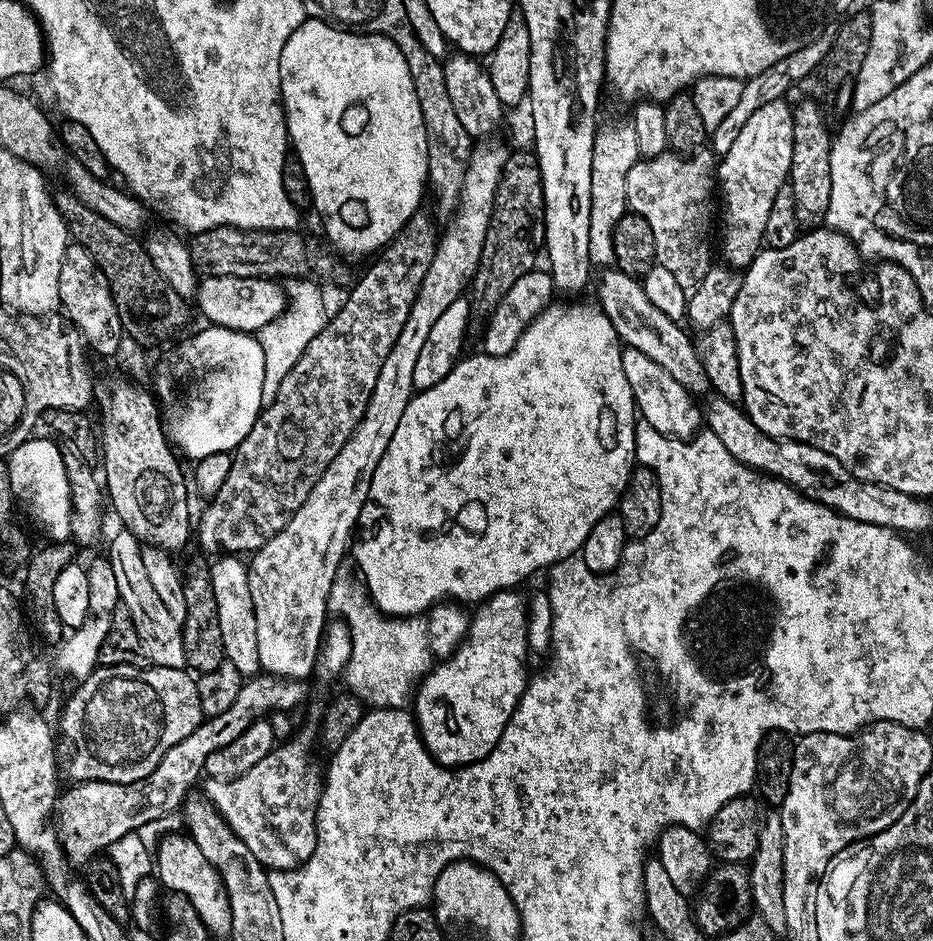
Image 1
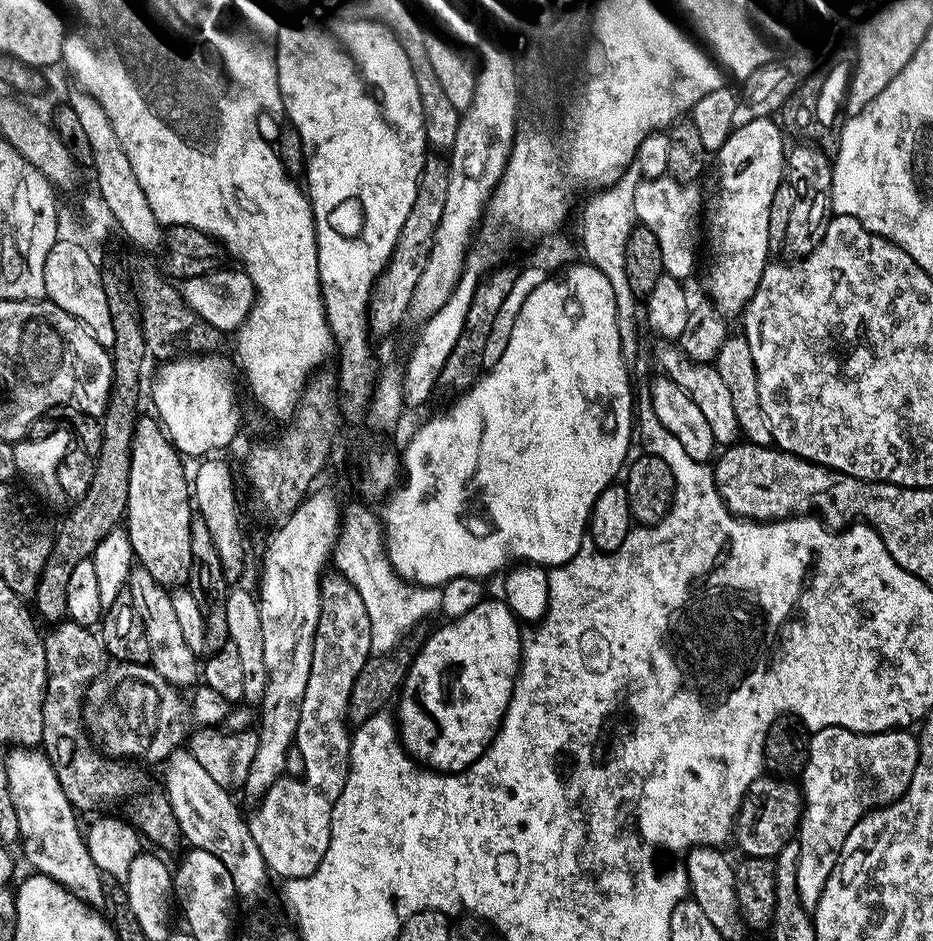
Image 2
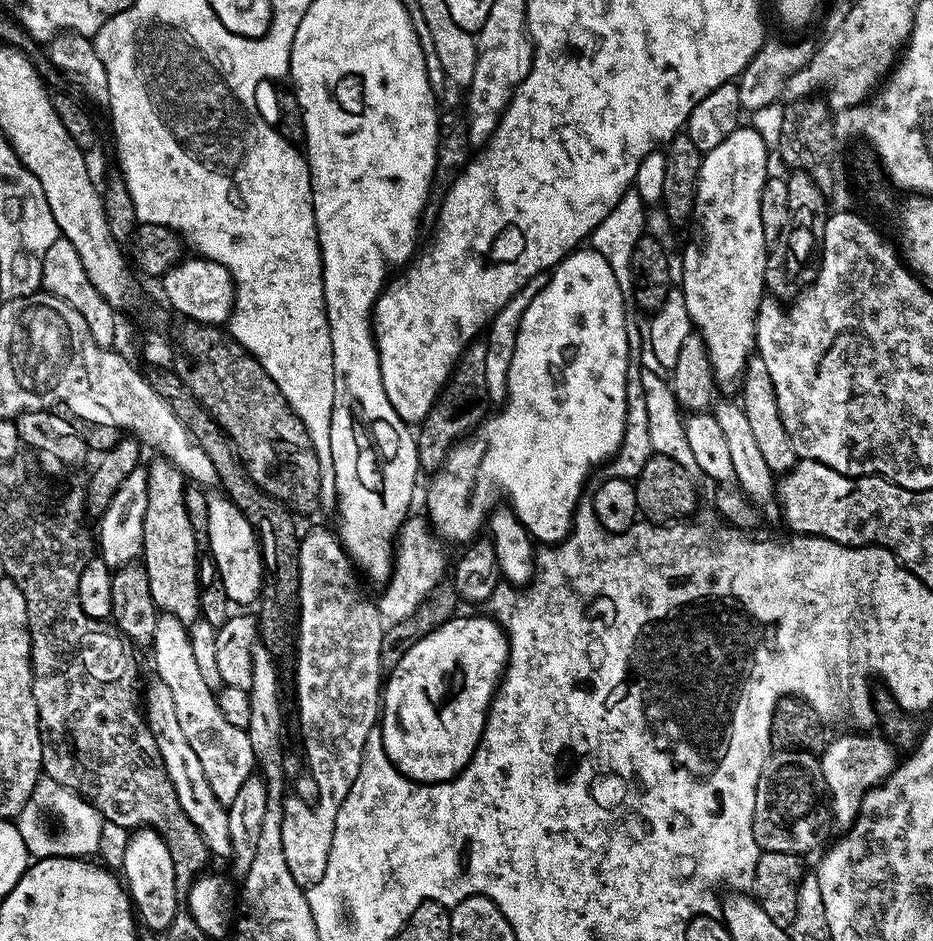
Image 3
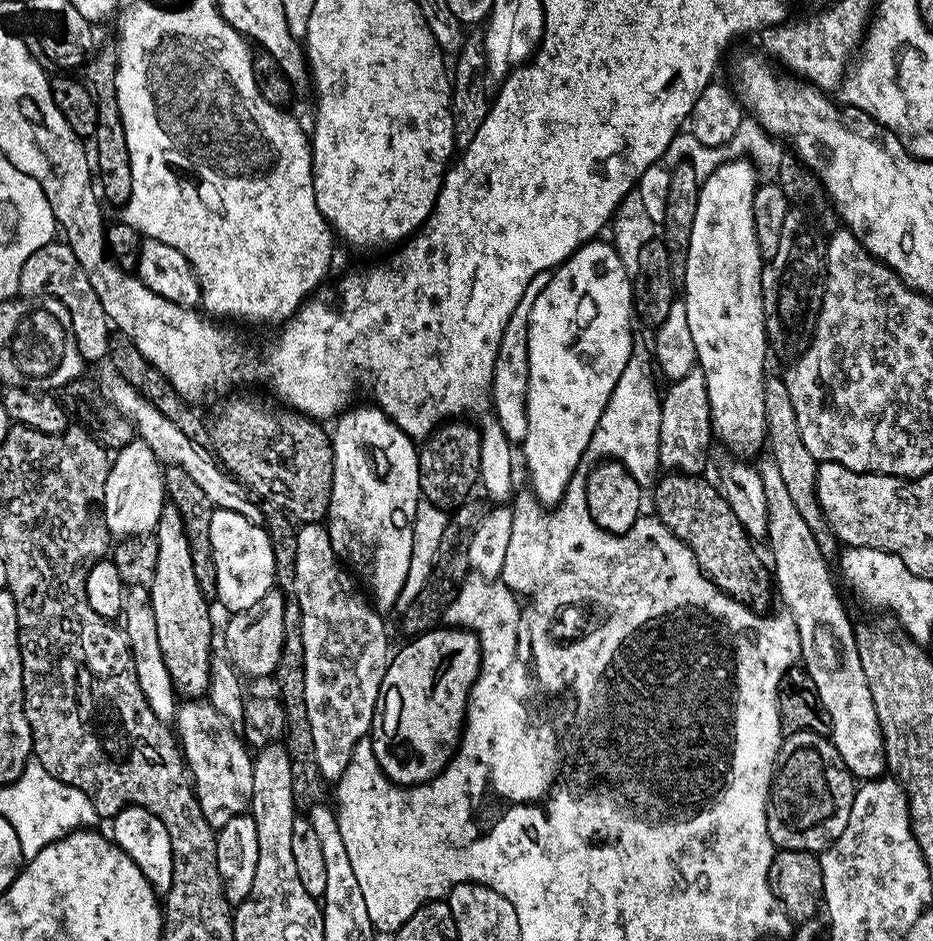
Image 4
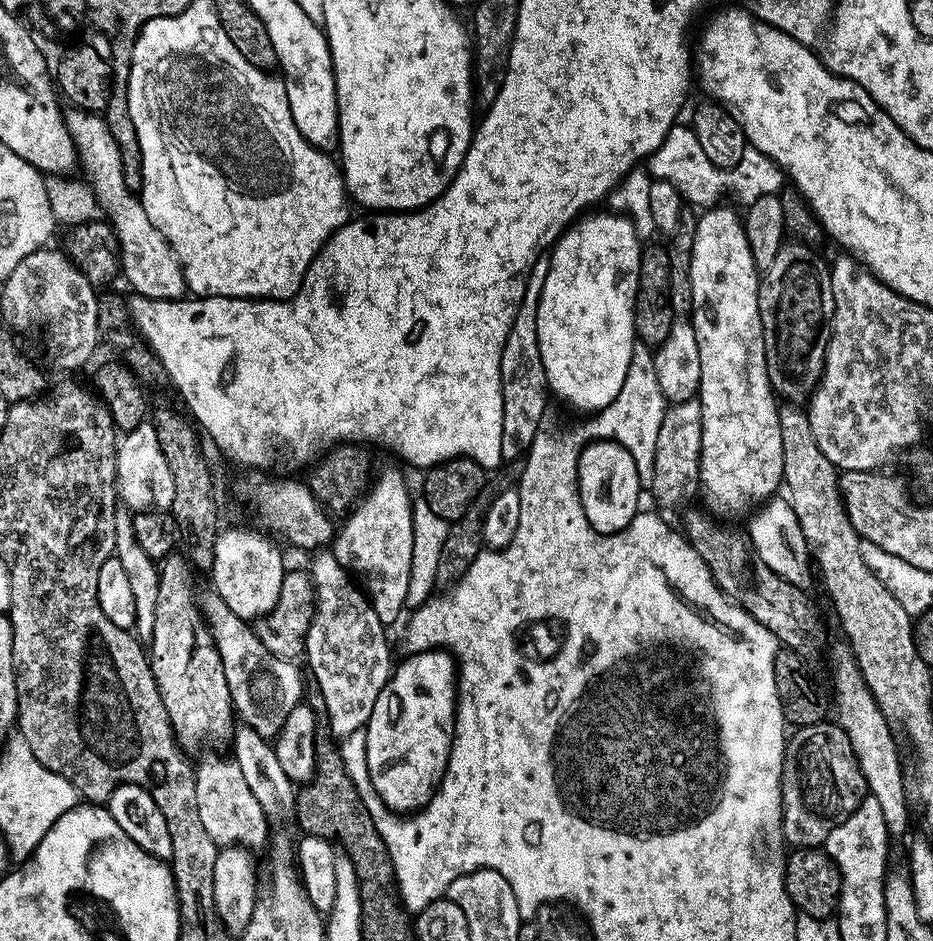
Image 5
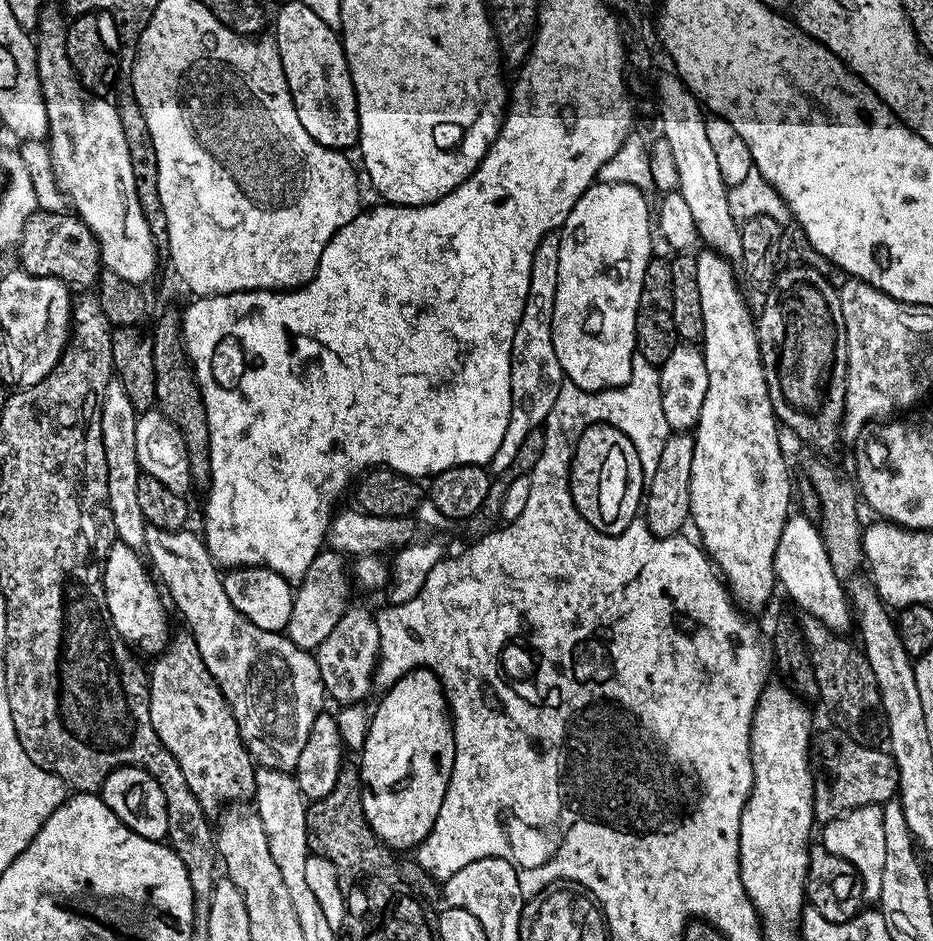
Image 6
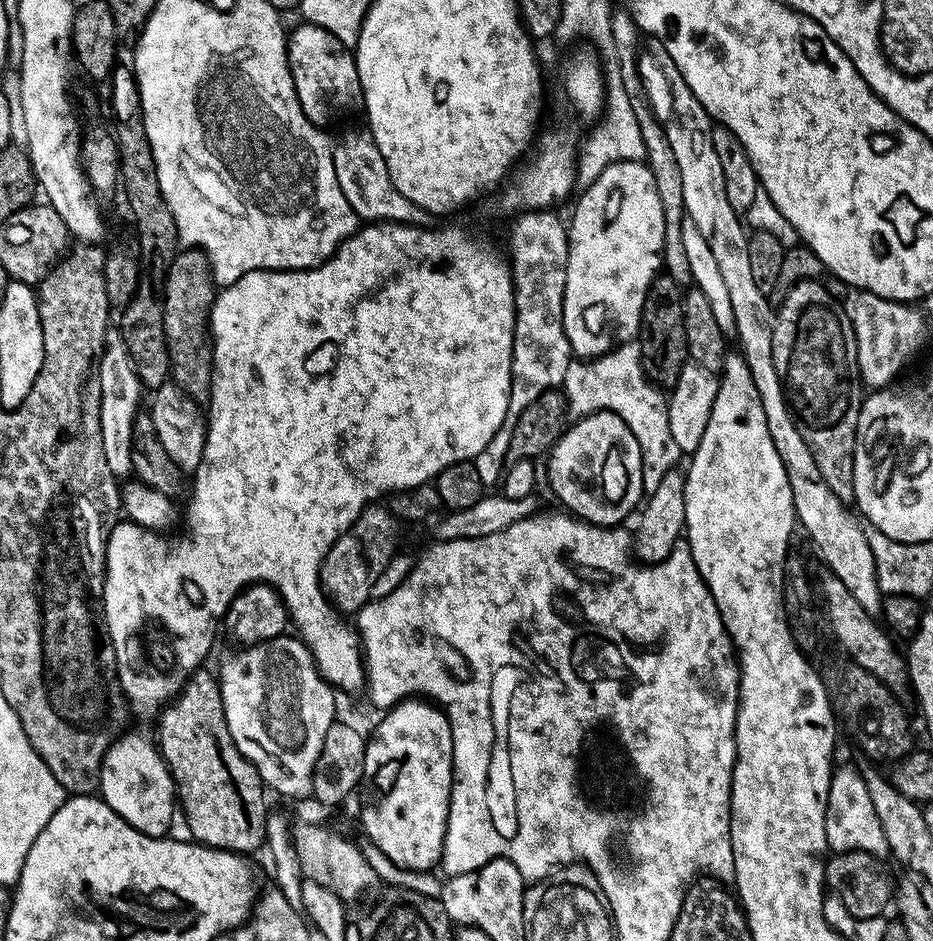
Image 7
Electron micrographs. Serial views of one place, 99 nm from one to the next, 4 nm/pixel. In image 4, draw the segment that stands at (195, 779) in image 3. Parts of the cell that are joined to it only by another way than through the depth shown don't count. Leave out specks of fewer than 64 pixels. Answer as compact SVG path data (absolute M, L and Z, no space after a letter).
M136 586L127 593L122 613L122 627L134 658L134 674L138 674L138 686L142 686L142 694L162 723L171 725L176 718L178 693L170 678L170 670L166 670L166 658L162 658L162 646L158 646L158 626L154 626L154 610L150 592L147 587Z

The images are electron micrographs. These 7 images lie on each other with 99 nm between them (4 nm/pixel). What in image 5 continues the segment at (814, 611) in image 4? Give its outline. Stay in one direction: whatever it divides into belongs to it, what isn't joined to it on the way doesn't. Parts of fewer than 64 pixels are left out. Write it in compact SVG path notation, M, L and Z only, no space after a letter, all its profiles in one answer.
M840 642L832 652L832 696L836 699L835 719L840 729L848 735L852 753L856 755L858 766L868 783L869 793L878 798L878 806L882 806L882 818L886 818L886 828L893 837L900 836L908 828L908 800L910 804L910 794L906 789L906 772L904 776L904 768L900 765L900 748L896 745L895 734L892 733L893 725L882 714L874 694L866 686L860 668L856 665L856 657L844 642Z

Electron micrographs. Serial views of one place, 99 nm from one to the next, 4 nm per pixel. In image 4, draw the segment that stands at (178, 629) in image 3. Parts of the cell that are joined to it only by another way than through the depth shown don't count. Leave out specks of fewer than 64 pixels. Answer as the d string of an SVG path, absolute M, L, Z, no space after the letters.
M200 698L189 699L177 707L174 728L196 791L196 801L200 804L206 822L219 830L226 822L230 822L230 818L245 815L252 803L254 756L238 735L237 729L236 732L232 729L235 727L220 715L213 704Z

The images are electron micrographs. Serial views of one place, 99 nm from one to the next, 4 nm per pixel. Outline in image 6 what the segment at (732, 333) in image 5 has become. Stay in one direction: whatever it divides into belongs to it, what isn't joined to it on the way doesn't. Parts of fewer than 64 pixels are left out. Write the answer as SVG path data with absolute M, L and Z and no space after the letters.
M704 250L696 256L698 266L698 294L702 298L702 318L704 319L704 334L702 337L702 351L706 362L706 374L708 385L706 386L706 398L702 401L702 414L698 418L694 429L694 462L690 462L690 520L700 531L699 543L705 552L708 553L713 565L718 569L719 575L726 581L726 587L735 603L745 613L760 612L768 604L772 591L778 588L778 581L775 574L775 550L778 548L779 538L782 536L783 527L790 515L788 503L792 500L792 484L788 481L788 464L784 461L784 452L780 449L780 432L776 411L772 409L770 394L764 377L764 363L760 357L760 339L756 336L756 324L754 323L754 312L748 309L740 288L736 285L738 276L732 273L733 265L725 260L716 251Z

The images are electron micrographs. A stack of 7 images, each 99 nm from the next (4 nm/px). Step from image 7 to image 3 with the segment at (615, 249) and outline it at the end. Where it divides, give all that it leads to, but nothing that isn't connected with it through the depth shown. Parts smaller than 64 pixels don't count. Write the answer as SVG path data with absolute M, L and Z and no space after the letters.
M584 251L568 253L551 269L546 286L526 306L514 358L510 358L507 400L496 413L480 421L479 430L453 448L444 465L429 479L433 480L428 484L426 516L441 541L453 540L464 546L477 539L501 492L508 496L507 503L533 541L544 546L559 544L572 529L572 516L582 499L580 491L588 471L607 464L623 442L629 359L626 334L630 330L624 317L626 299L602 254Z

